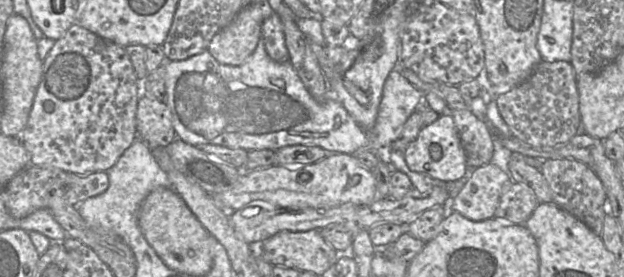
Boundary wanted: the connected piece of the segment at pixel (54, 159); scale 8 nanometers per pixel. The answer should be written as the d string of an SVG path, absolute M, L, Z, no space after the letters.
M72 25L43 60L41 80L21 133L30 164L79 175L106 172L137 138L140 82L124 47Z

